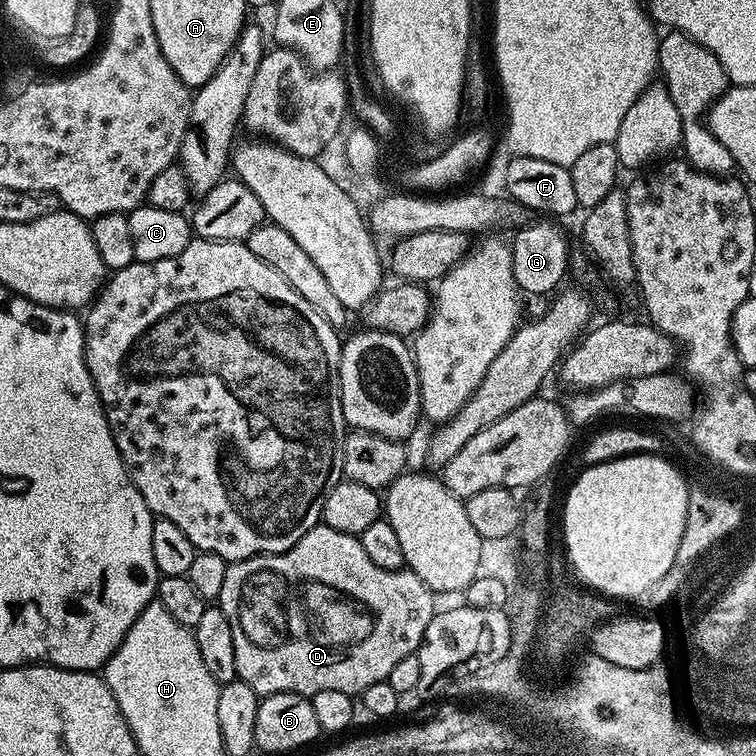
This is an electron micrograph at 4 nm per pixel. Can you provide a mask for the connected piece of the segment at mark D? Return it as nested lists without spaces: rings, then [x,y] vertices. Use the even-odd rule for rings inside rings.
[[[322,522],[310,529],[290,550],[285,552],[269,552],[266,556],[252,556],[249,560],[238,560],[229,563],[226,570],[226,578],[222,581],[222,594],[218,601],[218,607],[226,614],[230,621],[230,630],[234,637],[234,666],[239,680],[246,682],[250,690],[254,690],[257,696],[263,698],[270,694],[289,692],[299,696],[311,697],[318,694],[318,690],[342,690],[342,694],[356,698],[366,690],[366,686],[374,686],[374,682],[387,680],[390,670],[402,662],[402,658],[413,655],[420,647],[422,638],[426,634],[426,626],[430,626],[433,616],[438,611],[438,605],[434,601],[434,593],[427,588],[407,567],[398,570],[386,570],[382,566],[374,566],[366,550],[362,550],[362,542],[359,538],[350,534],[342,534]]]

